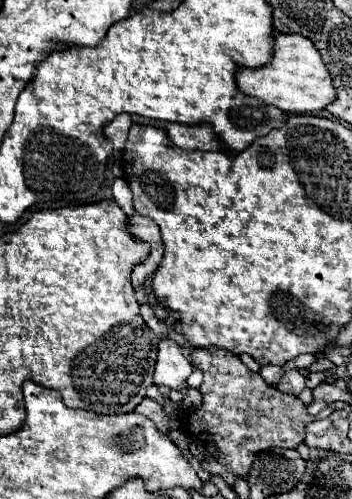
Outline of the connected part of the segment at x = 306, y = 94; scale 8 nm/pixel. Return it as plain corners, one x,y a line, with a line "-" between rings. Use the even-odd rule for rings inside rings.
300,33
276,35
272,63
260,69
240,69
236,81
242,93
258,97
268,105
276,105
282,111
296,115
322,111
336,99
336,89
330,71
326,69
314,43

